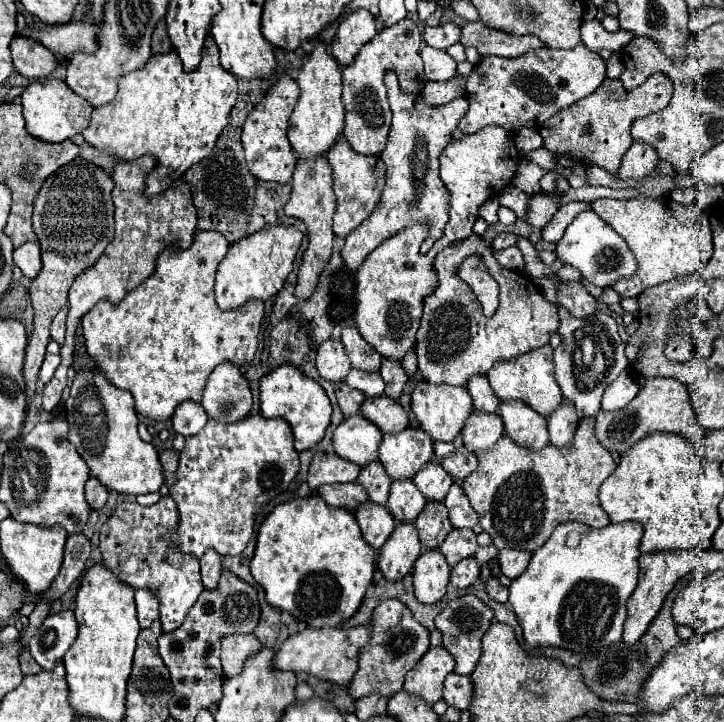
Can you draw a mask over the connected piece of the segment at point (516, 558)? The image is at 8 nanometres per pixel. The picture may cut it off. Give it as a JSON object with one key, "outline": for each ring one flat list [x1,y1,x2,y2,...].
{"outline":[[504,549,498,553,498,563,502,575,506,575,508,579,516,579,522,571,526,571,530,563,530,553,518,549]]}

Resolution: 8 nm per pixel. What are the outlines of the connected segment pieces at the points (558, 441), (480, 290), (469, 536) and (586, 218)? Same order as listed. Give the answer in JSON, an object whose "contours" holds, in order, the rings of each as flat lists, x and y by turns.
{"contours":[[[564,401,550,417,548,417,548,435,550,443,556,447,568,447,578,427,578,415,574,407]],[[484,269,484,287,472,287,472,291,476,293,484,313,488,317,492,317,496,307,498,307,498,283,490,277,488,269]],[[454,529,452,533,448,533,448,537,440,547,450,567,454,567,458,561,466,557,472,557,476,549,478,549,478,543,476,543,476,533,472,529]],[[592,209,580,213,578,219,574,219,566,227,564,237,556,243,556,259,562,261,564,265,578,269,584,281,590,281,602,289,614,285,622,277,634,275,634,271,638,269,636,257,632,257,632,251,626,245,626,241,608,223,604,223]]]}

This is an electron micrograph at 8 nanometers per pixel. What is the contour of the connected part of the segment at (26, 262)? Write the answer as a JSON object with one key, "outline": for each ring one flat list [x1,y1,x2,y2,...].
{"outline":[[24,243,20,247,14,249,14,263,22,269,22,273,30,279,34,279,40,269,42,269,42,261,40,261,40,245,38,243]]}

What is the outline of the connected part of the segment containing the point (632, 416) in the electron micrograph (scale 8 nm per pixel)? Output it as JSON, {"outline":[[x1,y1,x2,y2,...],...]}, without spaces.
{"outline":[[656,377,656,379,646,381,646,385,628,403,628,407,620,409,620,411,612,411,612,413,600,411,596,415,596,427,594,427,598,443,608,451,616,451,618,455,624,455,634,443,638,443,646,435,652,435,658,431,680,435,686,441,694,443,696,447,702,447,702,443,704,443,704,431,702,431,702,427,692,411,688,391,676,379]]}

